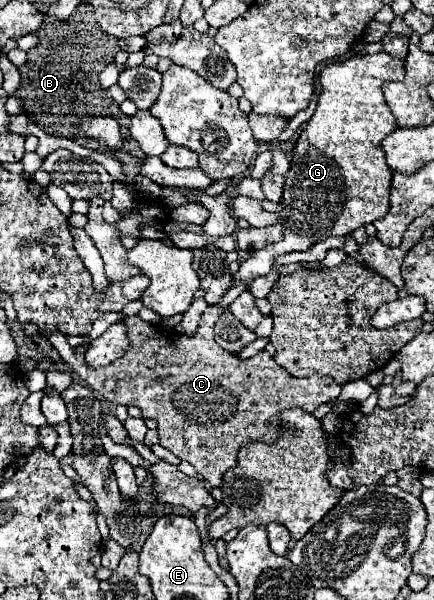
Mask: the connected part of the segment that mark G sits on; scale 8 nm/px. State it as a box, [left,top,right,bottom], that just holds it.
[233,52,403,284]

